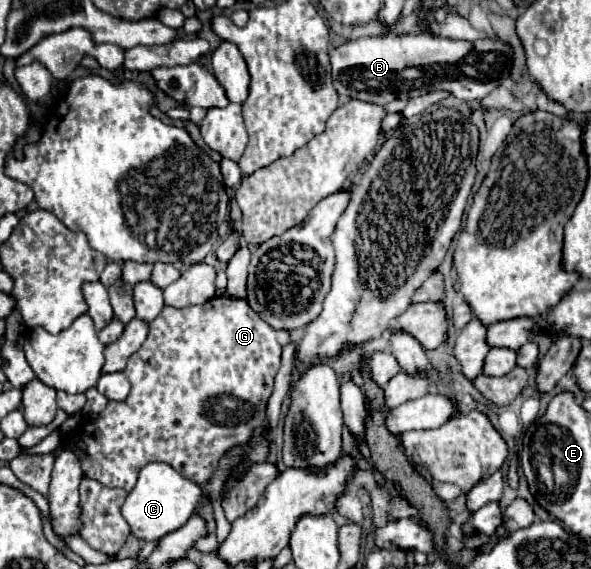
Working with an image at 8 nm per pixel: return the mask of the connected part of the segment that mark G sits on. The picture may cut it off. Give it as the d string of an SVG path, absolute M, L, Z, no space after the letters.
M214 296L212 300L200 304L200 306L188 306L188 308L172 308L172 306L164 306L160 316L150 324L150 332L146 342L142 344L142 348L138 352L134 352L128 358L128 366L124 370L124 374L128 376L132 390L128 394L126 400L122 402L110 402L106 410L100 412L100 416L92 422L82 422L80 428L74 432L76 438L86 442L86 454L82 454L80 450L76 450L76 454L82 460L82 470L88 478L94 478L98 482L102 482L104 486L110 488L124 488L124 490L132 490L138 478L138 472L150 464L150 462L168 462L170 466L174 466L182 476L186 476L188 480L196 482L196 484L204 484L212 472L218 466L218 460L236 444L244 444L252 438L254 432L260 430L260 426L264 424L264 412L266 412L266 404L268 398L272 396L274 390L274 376L280 368L280 352L284 348L284 344L290 342L290 332L288 330L276 330L272 326L268 326L268 322L264 322L250 306L248 300L238 300L238 298L230 298L230 296Z

